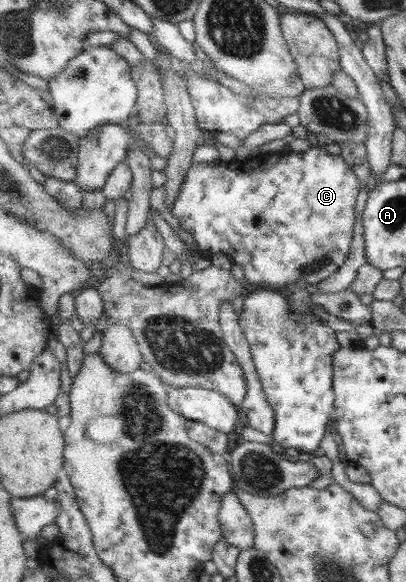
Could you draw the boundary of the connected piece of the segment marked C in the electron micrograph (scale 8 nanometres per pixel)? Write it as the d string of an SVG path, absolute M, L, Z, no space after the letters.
M321 144L308 147L306 150L299 152L287 150L280 153L260 153L243 160L236 158L231 159L229 162L219 160L212 165L206 162L191 162L186 169L187 172L184 174L179 192L172 202L170 214L179 222L181 228L185 232L189 232L191 238L195 240L197 255L210 258L213 254L224 254L232 264L241 266L243 271L242 283L246 285L246 289L273 289L280 291L296 285L310 288L333 274L333 272L336 272L348 257L354 228L353 205L355 204L355 196L359 192L358 186L360 182L351 171L349 165L339 155L329 155L321 147Z

